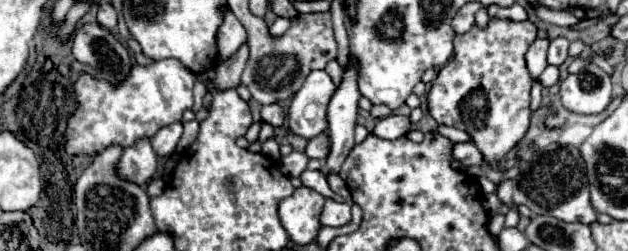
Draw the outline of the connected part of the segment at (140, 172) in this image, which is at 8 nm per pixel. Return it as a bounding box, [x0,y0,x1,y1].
[118,138,158,186]

